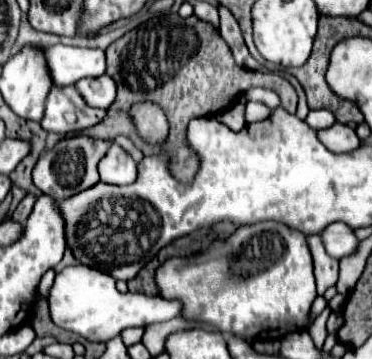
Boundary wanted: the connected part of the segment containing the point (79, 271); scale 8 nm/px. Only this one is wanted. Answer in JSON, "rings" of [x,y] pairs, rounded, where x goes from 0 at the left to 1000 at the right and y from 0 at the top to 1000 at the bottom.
{"rings":[[[220,735],[177,741],[167,758],[151,763],[129,841],[151,908],[215,930],[247,953],[290,953],[296,942],[317,936],[333,914],[452,897],[462,886],[489,880],[489,841],[446,836],[441,825],[398,825],[376,813],[328,819],[317,813],[312,780],[296,763],[231,747]]]}

